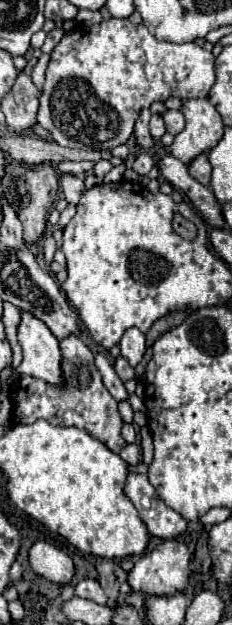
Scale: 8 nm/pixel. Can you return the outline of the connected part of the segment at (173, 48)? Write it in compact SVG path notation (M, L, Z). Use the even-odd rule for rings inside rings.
M106 19L98 25L68 31L62 41L52 49L46 83L40 97L38 123L50 131L52 139L62 147L72 149L114 149L126 143L134 131L134 123L142 109L148 109L154 101L166 101L180 95L182 99L208 97L210 87L216 81L214 55L198 43L170 43L158 41L142 23L134 25L128 19Z

